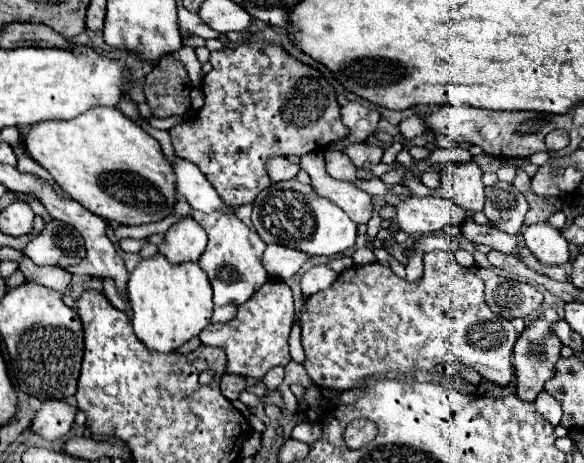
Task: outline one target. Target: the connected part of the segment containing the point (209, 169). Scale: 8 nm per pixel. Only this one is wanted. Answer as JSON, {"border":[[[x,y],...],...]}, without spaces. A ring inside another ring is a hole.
{"border":[[[242,42],[234,50],[226,48],[220,52],[210,52],[208,62],[212,64],[212,70],[202,82],[206,102],[198,110],[196,120],[186,120],[170,128],[170,138],[174,152],[200,168],[226,206],[238,208],[252,204],[252,200],[272,184],[264,170],[266,158],[288,154],[304,156],[350,134],[340,120],[340,106],[336,102],[336,90],[332,84],[316,68],[290,56],[280,44]]]}

